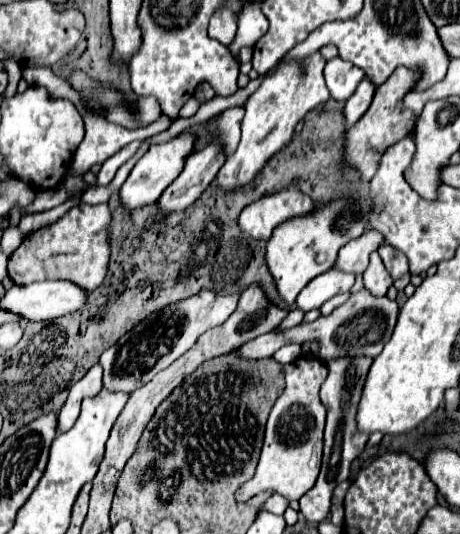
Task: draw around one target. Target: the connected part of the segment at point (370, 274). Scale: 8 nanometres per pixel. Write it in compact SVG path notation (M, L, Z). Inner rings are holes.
M374 252L370 256L370 264L364 272L364 288L370 290L370 294L374 294L374 296L384 296L390 286L392 286L392 278L386 272L378 252Z

